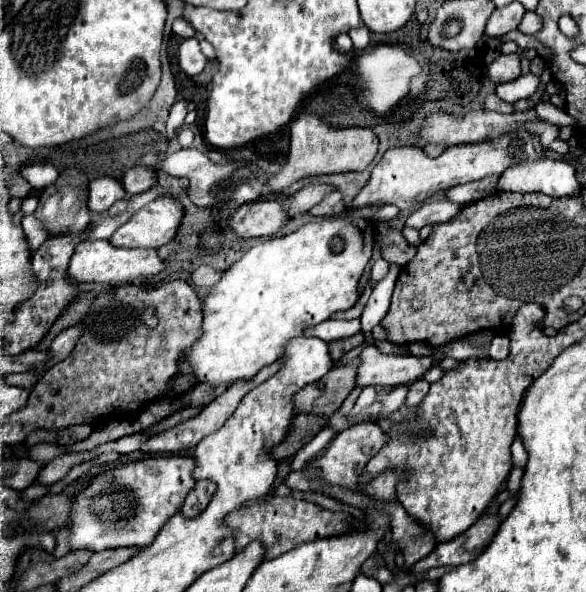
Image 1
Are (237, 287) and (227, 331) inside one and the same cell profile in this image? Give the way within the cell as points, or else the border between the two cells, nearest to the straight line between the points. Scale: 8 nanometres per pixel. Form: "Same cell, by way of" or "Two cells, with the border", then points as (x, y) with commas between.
Same cell, by way of (236, 322)

